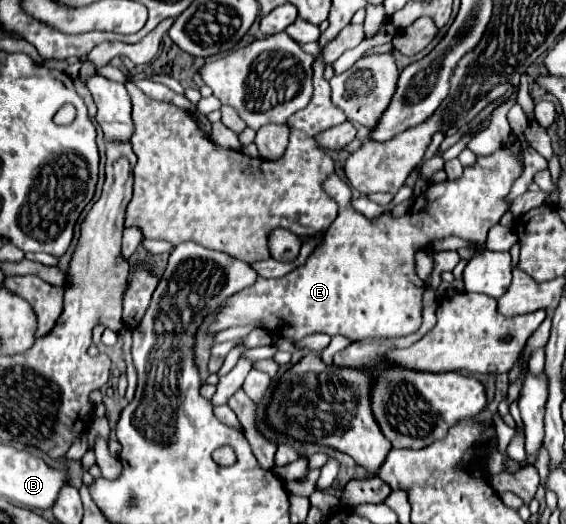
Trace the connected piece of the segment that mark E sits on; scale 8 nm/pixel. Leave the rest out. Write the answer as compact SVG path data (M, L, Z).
M501 147L491 155L485 157L479 155L473 165L463 167L463 175L459 179L431 183L429 191L425 195L419 195L415 205L405 215L393 217L391 211L383 211L375 219L367 219L365 215L349 207L351 189L343 179L339 179L333 173L323 183L323 187L339 203L339 215L327 229L323 243L307 257L307 261L301 267L293 269L291 273L277 279L259 277L249 289L243 289L241 293L229 297L229 301L225 301L225 305L217 313L215 321L209 325L207 333L217 335L219 331L237 325L259 325L261 329L267 329L277 337L287 337L295 343L313 333L325 333L329 337L343 335L351 341L361 341L367 337L403 337L415 333L421 327L421 311L423 311L421 299L425 291L425 283L415 271L417 251L425 249L431 241L451 235L469 241L469 247L473 251L481 249L485 245L491 225L497 225L501 217L509 211L511 203L507 201L507 195L511 191L513 181L521 173L523 173L521 155L513 153L507 147Z

